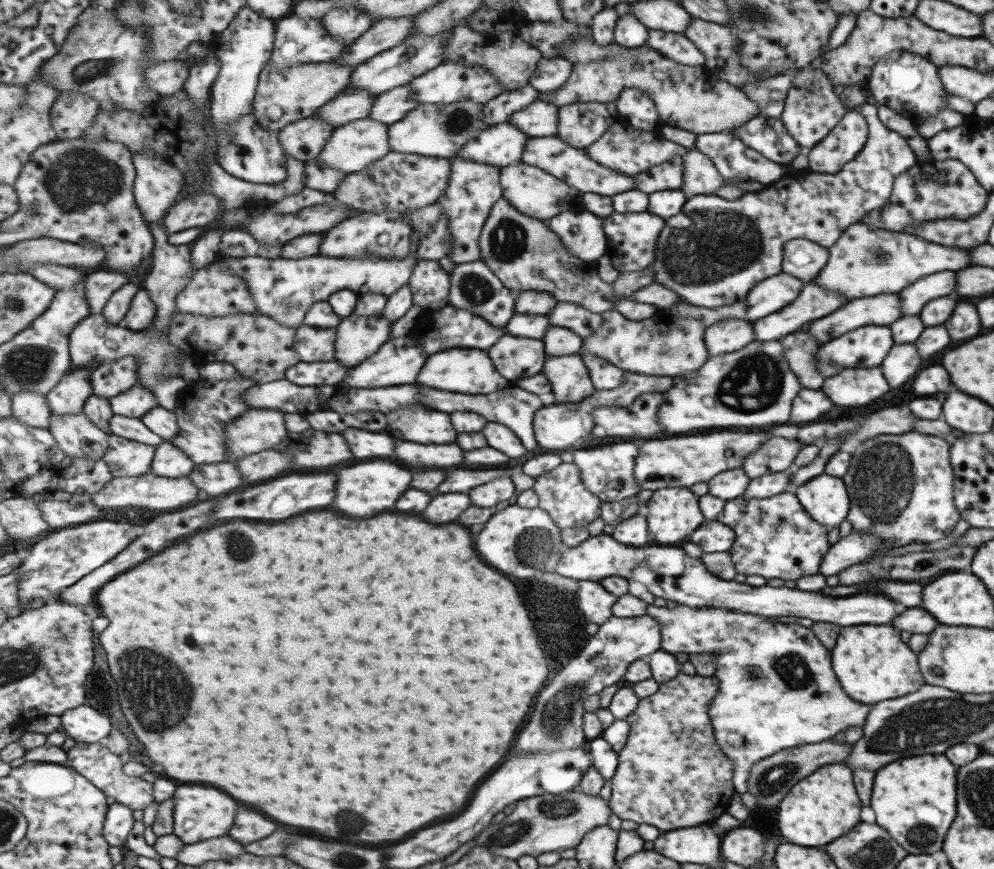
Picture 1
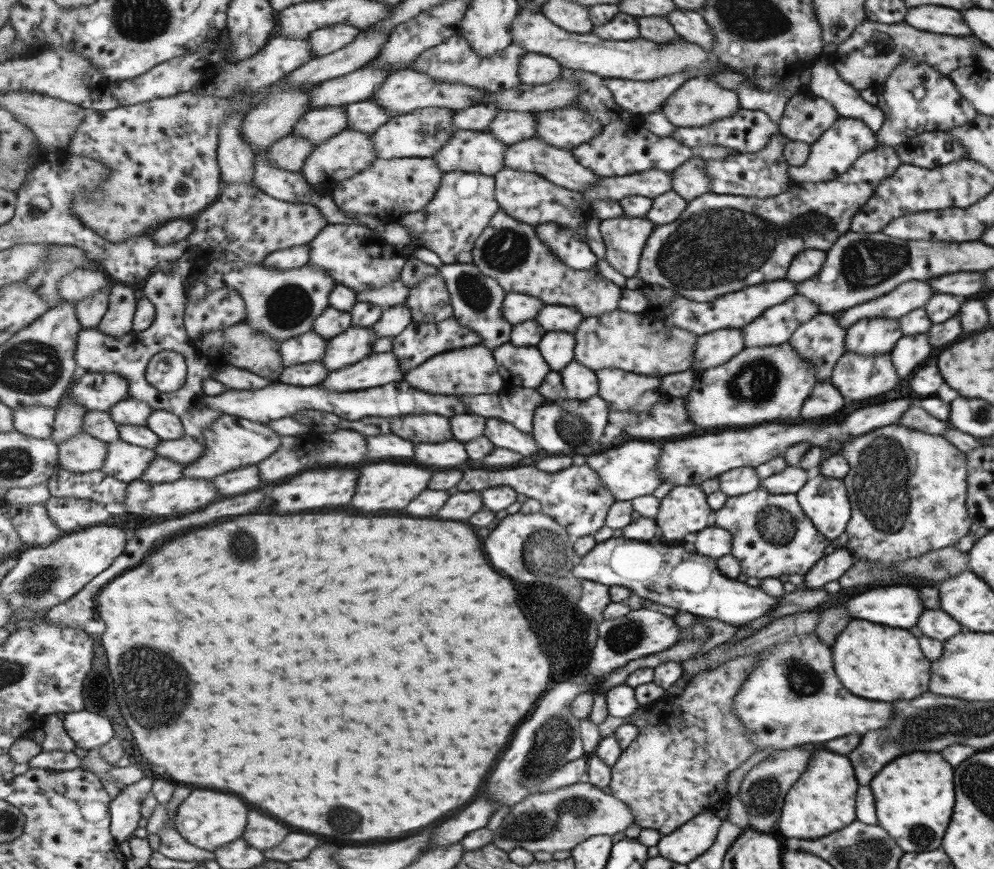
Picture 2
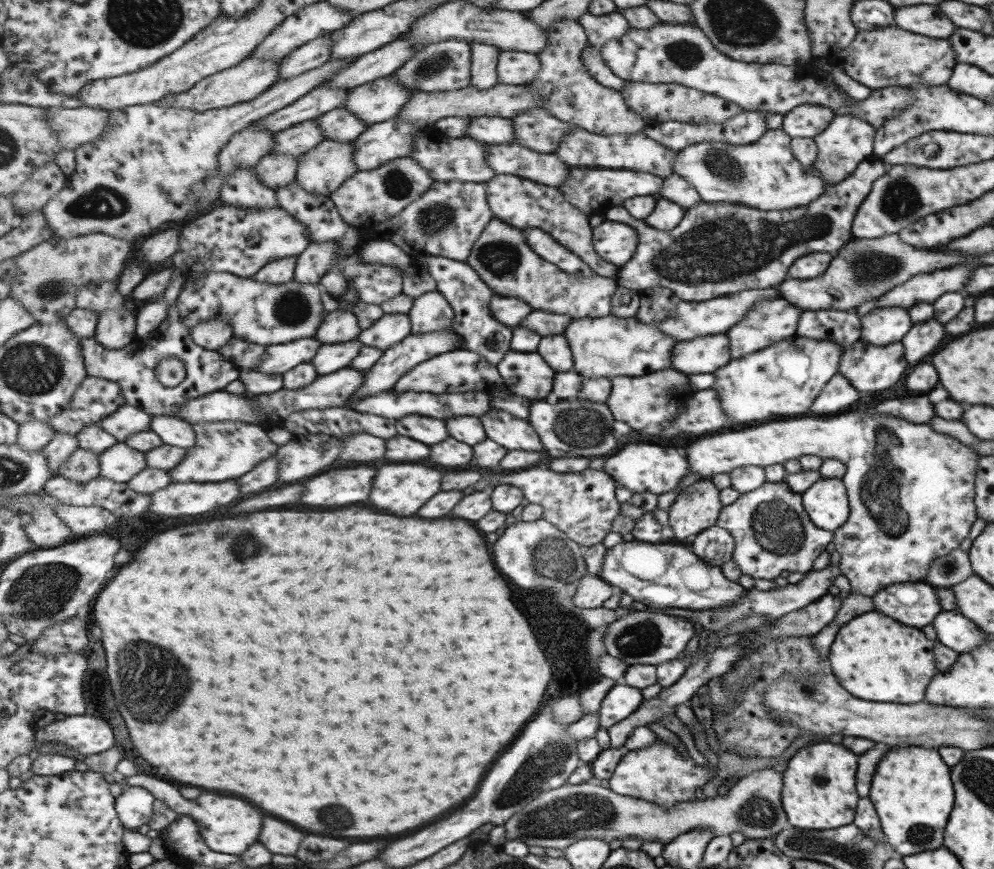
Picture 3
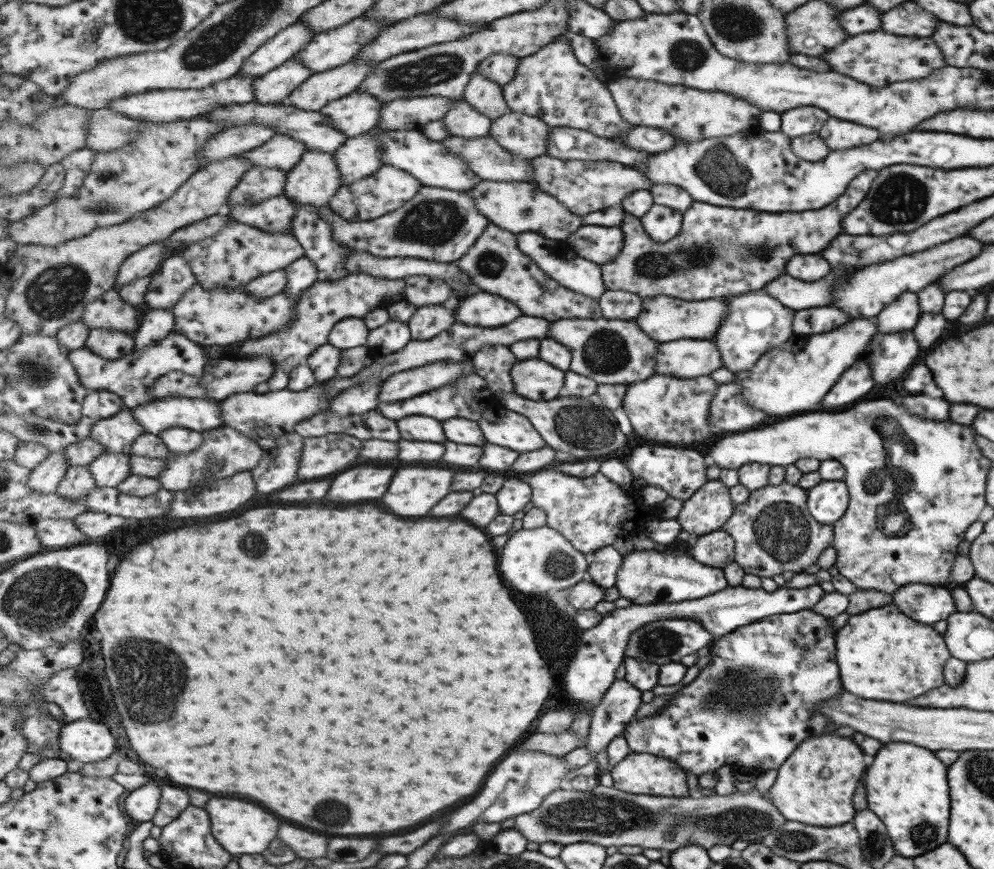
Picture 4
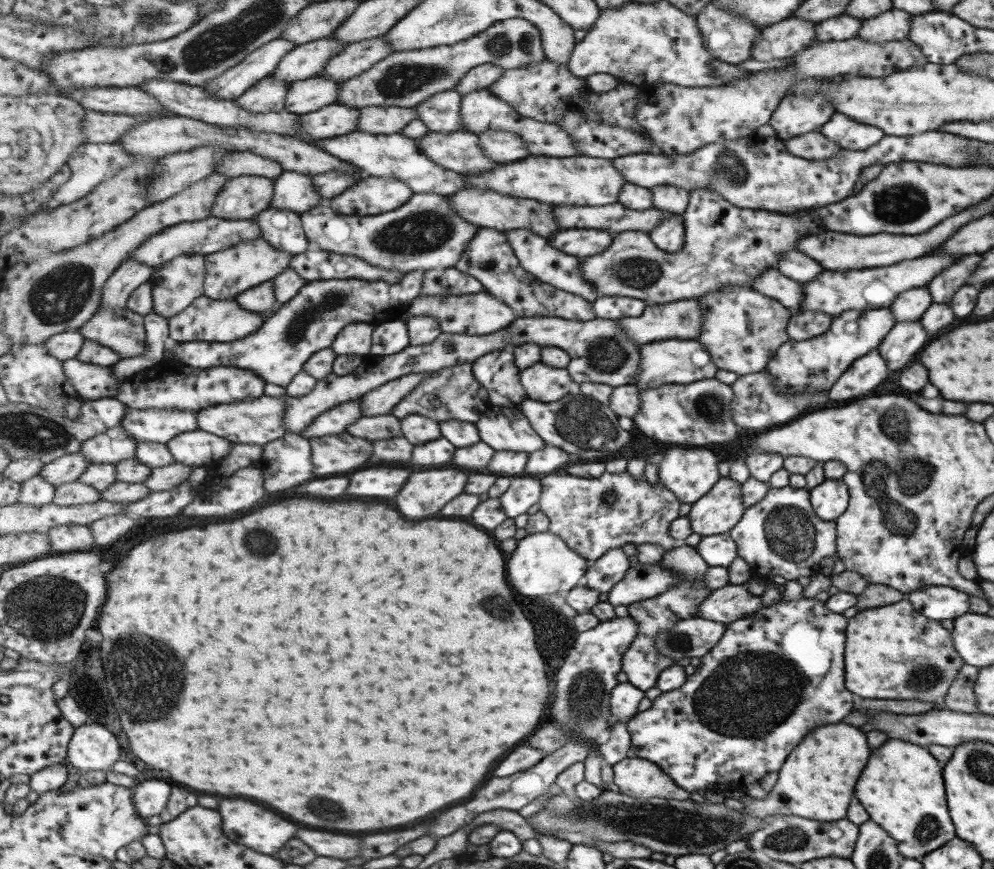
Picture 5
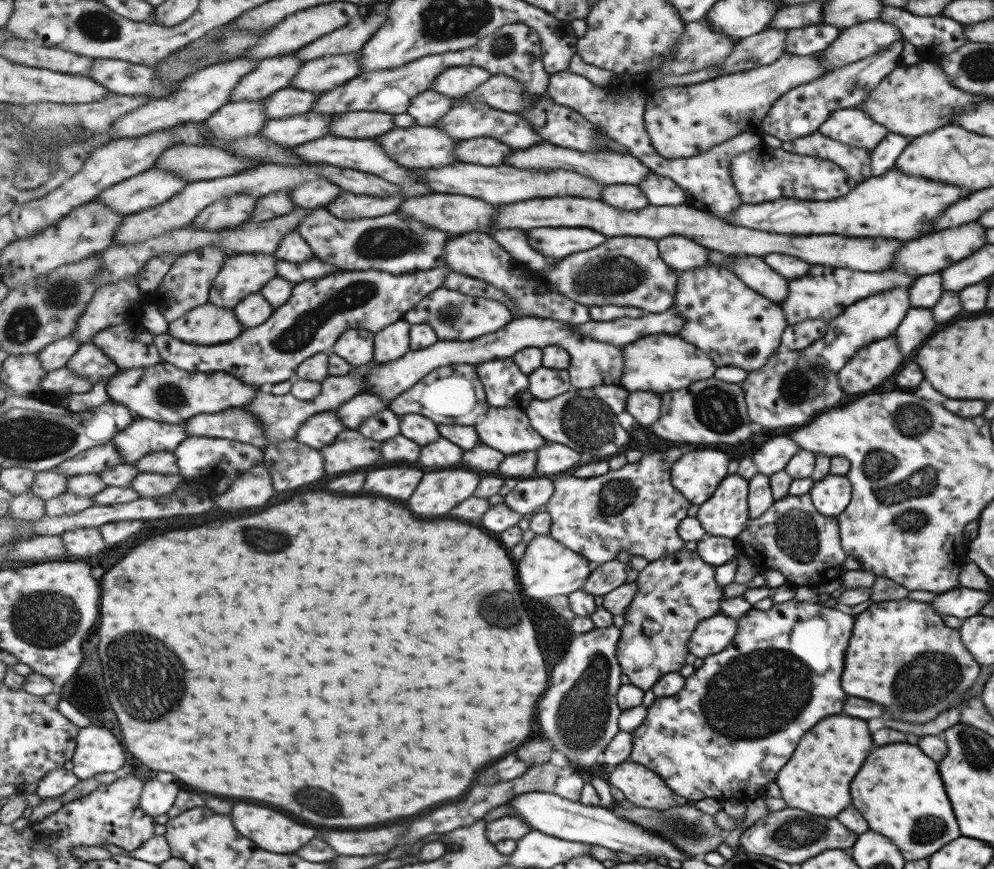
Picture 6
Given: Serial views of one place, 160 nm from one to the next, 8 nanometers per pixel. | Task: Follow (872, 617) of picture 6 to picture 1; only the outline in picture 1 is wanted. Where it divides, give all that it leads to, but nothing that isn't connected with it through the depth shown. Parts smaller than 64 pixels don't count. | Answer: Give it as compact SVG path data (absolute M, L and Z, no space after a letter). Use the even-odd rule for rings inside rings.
M845 626L829 651L832 671L841 688L861 704L899 698L915 692L923 684L915 654L899 640L899 630L893 626Z

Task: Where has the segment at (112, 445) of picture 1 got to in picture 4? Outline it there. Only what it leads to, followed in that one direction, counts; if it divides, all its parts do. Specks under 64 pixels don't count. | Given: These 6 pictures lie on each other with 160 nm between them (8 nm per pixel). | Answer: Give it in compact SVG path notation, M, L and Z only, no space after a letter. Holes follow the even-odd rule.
M105 452L96 458L89 467L96 479L97 487L119 487L134 474L132 454Z

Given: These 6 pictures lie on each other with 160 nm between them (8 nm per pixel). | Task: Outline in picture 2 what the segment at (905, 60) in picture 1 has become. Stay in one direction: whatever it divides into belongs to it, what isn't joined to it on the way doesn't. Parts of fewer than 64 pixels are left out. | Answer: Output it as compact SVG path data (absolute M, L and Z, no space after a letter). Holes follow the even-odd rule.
M915 61L899 63L873 90L877 97L875 105L884 114L884 124L874 137L878 144L886 146L896 146L905 141L905 138L921 132L947 131L953 126L969 125L978 113L971 103L957 92L946 76L930 66Z

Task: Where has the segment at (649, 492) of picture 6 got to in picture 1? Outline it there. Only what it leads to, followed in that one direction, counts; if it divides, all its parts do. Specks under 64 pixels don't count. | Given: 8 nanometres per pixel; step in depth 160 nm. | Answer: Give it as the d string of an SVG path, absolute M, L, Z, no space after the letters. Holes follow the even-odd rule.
M541 454L522 464L525 475L535 478L532 489L540 499L540 507L546 510L561 528L589 526L601 516L601 500L588 489L581 478L581 470L574 462L563 463L559 454ZM455 470L447 482L441 484L441 494L449 494L449 492L465 492L469 494L473 488L481 486L481 484L487 484L495 478L510 477L511 472L507 470Z

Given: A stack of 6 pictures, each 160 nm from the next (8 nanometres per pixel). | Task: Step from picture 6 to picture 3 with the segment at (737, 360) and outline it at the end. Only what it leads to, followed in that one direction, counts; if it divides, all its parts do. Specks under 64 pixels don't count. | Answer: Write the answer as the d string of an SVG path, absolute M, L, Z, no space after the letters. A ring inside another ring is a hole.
M781 298L757 302L757 306L753 306L753 310L749 310L749 314L745 314L745 318L737 326L733 326L733 330L729 330L729 342L733 342L733 350L729 350L729 354L733 354L733 358L741 358L745 354L751 354L771 343L795 335L799 314L801 308L795 308Z

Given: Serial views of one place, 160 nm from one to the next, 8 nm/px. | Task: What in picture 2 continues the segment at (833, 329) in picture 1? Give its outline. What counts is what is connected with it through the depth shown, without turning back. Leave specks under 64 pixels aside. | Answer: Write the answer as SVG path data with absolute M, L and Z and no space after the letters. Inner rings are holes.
M907 281L898 284L887 294L852 306L849 310L845 310L837 320L843 328L847 328L860 318L898 319L913 309L925 306L931 298L931 292L927 282Z

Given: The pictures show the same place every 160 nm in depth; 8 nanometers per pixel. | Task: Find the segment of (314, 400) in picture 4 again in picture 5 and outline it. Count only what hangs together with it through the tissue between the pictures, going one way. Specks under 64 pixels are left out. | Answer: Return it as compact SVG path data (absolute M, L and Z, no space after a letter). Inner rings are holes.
M269 396L247 398L245 402L229 404L229 406L213 406L209 410L198 412L199 429L223 436L234 443L264 446L286 435L287 429L284 423L286 408L286 398L269 398ZM221 426L223 426L223 430L221 430Z

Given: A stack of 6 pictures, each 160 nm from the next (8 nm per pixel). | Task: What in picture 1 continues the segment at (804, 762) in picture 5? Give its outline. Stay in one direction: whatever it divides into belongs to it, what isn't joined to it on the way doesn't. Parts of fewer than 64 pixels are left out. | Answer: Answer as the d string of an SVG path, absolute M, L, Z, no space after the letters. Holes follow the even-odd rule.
M825 764L797 782L776 806L776 829L785 842L797 846L823 846L849 832L859 822L861 802L855 796L851 770L845 764Z

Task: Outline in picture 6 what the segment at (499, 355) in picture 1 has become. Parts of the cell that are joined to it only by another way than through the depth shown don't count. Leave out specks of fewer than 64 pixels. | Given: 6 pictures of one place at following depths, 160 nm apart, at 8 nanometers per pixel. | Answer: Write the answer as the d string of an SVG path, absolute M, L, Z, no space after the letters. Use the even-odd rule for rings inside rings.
M543 366L535 370L529 376L529 380L531 380L529 394L533 392L541 400L551 400L555 396L565 394L571 388L571 378L567 370L551 370Z

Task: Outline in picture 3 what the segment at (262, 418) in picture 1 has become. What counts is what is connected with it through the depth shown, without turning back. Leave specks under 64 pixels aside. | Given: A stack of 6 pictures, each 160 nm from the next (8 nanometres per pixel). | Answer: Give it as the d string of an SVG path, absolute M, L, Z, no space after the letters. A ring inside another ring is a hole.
M243 421L201 422L195 424L196 445L189 450L180 465L171 471L173 483L225 482L239 479L256 468L260 462L271 458L277 452L265 425Z

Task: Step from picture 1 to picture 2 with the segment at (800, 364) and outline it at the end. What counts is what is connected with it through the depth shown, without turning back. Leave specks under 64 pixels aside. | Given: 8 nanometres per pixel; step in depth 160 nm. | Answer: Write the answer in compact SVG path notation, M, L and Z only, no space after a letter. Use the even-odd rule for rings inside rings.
M817 314L796 328L786 342L815 366L817 380L823 380L831 374L835 360L844 353L845 333L846 328L841 328L833 316Z

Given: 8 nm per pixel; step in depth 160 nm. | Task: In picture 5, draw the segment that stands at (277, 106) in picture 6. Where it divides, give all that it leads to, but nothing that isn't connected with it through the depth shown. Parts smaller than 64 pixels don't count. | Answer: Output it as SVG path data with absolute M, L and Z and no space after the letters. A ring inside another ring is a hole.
M320 75L294 82L289 87L284 108L302 115L333 104L337 100L343 82Z

